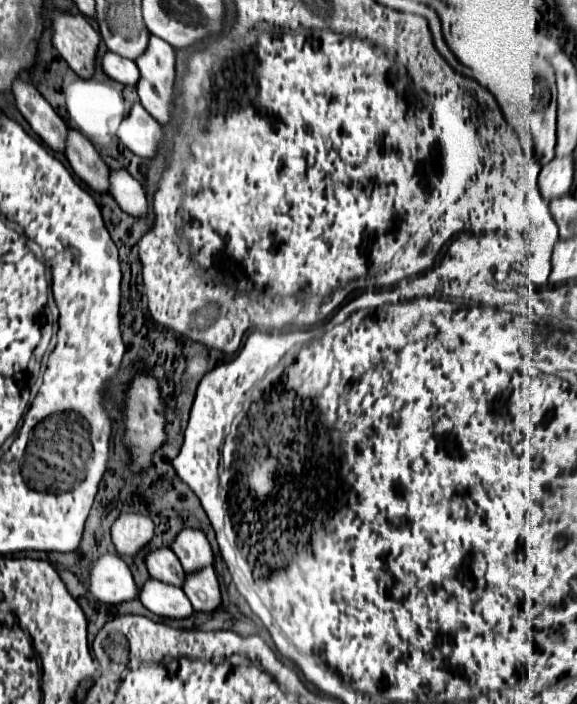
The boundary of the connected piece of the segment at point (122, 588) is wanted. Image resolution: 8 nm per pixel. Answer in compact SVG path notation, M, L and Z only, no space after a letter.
M104 553L92 561L88 591L94 599L110 605L130 601L138 595L132 573L118 553Z

